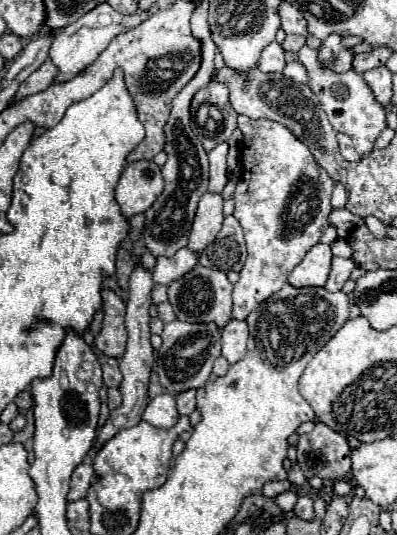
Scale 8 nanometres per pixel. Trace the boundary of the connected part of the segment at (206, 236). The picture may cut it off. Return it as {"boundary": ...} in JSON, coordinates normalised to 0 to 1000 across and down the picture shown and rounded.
{"boundary":[[[554,361],[509,364],[489,417],[484,417],[479,447],[474,447],[474,462],[484,469],[509,473],[509,465],[524,454],[534,454],[534,447],[544,447],[544,439],[559,424],[559,383],[564,383],[564,372]]]}

